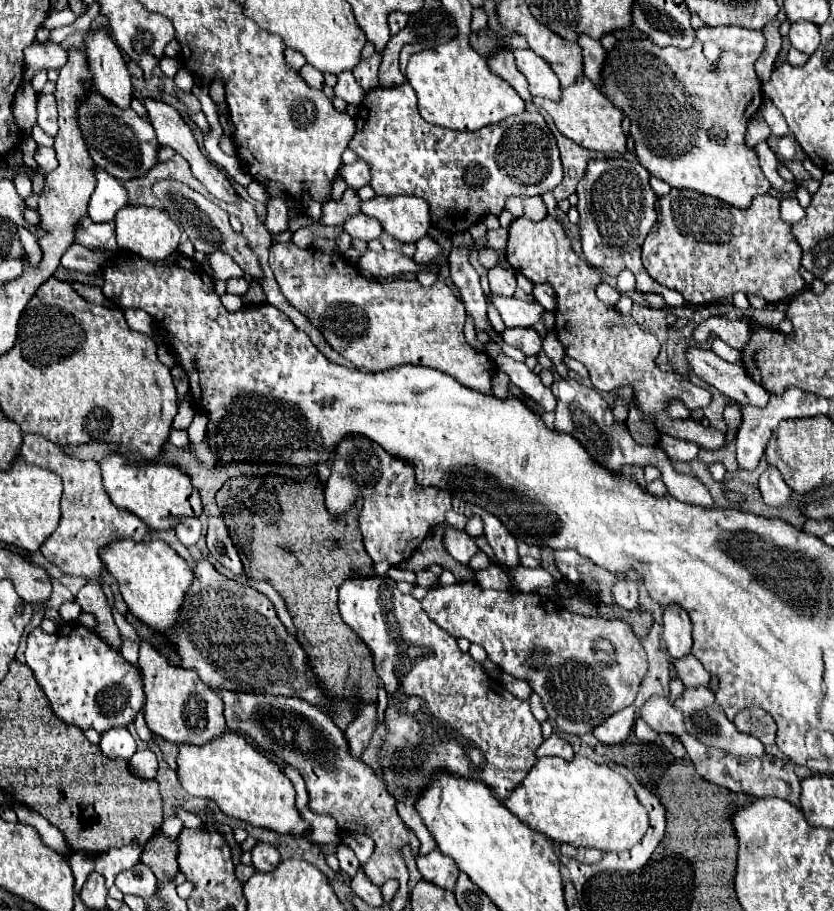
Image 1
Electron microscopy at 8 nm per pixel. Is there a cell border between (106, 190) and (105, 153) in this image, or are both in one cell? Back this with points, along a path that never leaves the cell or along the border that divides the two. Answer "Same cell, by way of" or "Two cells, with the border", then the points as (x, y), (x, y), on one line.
Two cells, with the border (98, 168), (102, 169), (103, 171), (106, 171), (110, 176), (113, 176), (115, 179), (121, 180), (122, 182)

